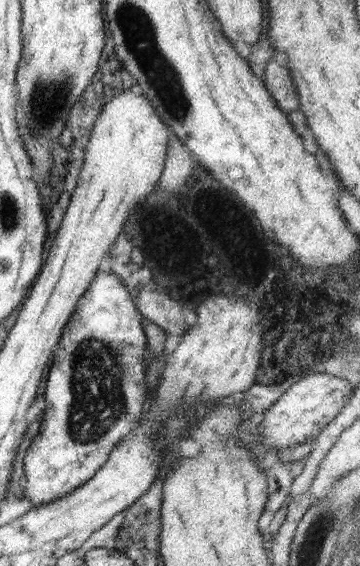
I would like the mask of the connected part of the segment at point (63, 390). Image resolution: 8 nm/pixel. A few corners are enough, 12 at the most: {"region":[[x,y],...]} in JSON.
{"region":[[100,269],[51,359],[24,457],[33,508],[139,425],[147,337]]}

